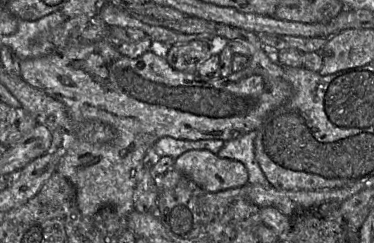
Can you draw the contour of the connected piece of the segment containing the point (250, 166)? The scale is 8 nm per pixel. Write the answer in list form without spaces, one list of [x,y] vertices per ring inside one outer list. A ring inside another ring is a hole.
[[[252,130],[232,140],[225,141],[217,156],[241,162],[248,172],[248,183],[271,187],[255,158],[254,141],[257,131]]]

